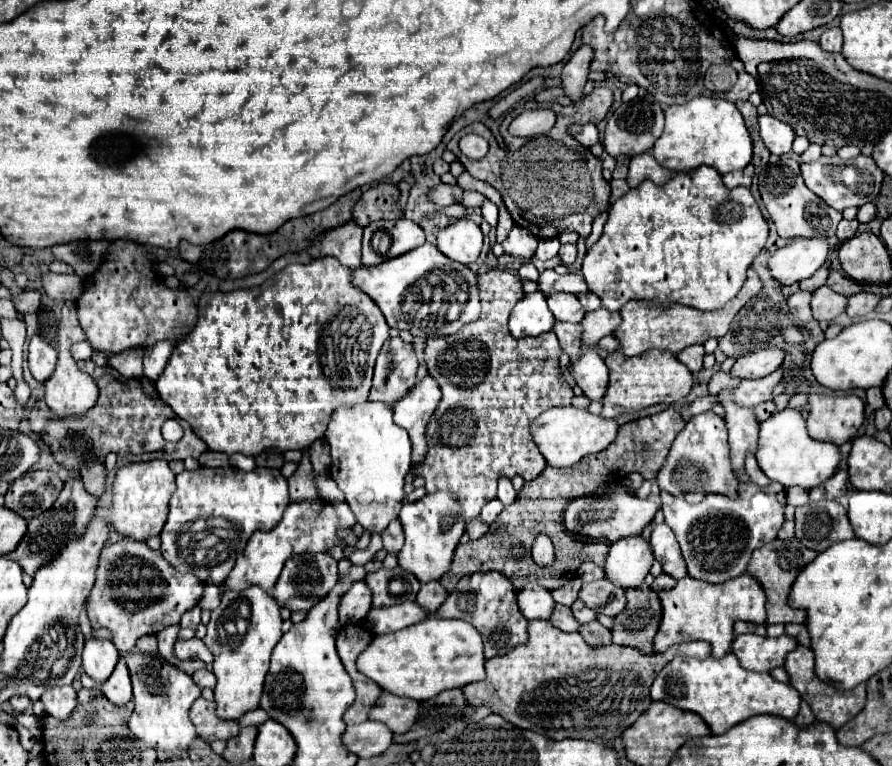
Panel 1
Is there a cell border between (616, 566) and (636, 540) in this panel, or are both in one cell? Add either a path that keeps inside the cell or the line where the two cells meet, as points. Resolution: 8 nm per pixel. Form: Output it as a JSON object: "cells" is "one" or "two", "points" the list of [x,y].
{"cells":"one","points":[[631,558]]}

